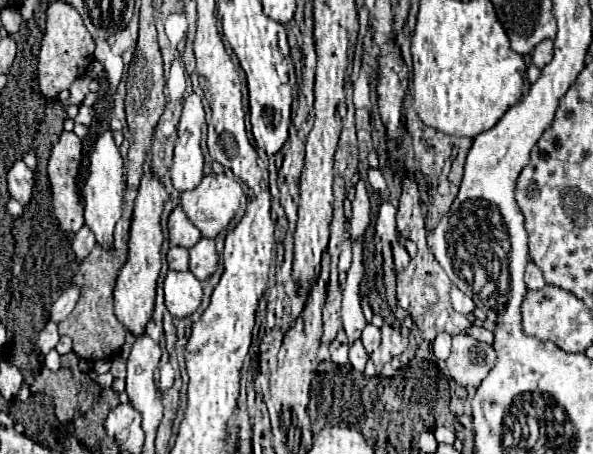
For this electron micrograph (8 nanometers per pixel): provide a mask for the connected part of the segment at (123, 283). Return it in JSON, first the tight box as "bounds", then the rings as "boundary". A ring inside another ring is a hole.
{"bounds":[114,173,168,335],"boundary":[[[144,173],[138,189],[138,197],[134,201],[132,225],[130,225],[130,239],[128,239],[128,257],[118,273],[118,281],[114,287],[114,313],[130,329],[134,335],[142,335],[146,321],[152,317],[154,311],[154,297],[156,297],[156,281],[160,275],[160,249],[162,249],[162,229],[160,229],[160,215],[168,193],[160,179],[154,173]]]}

